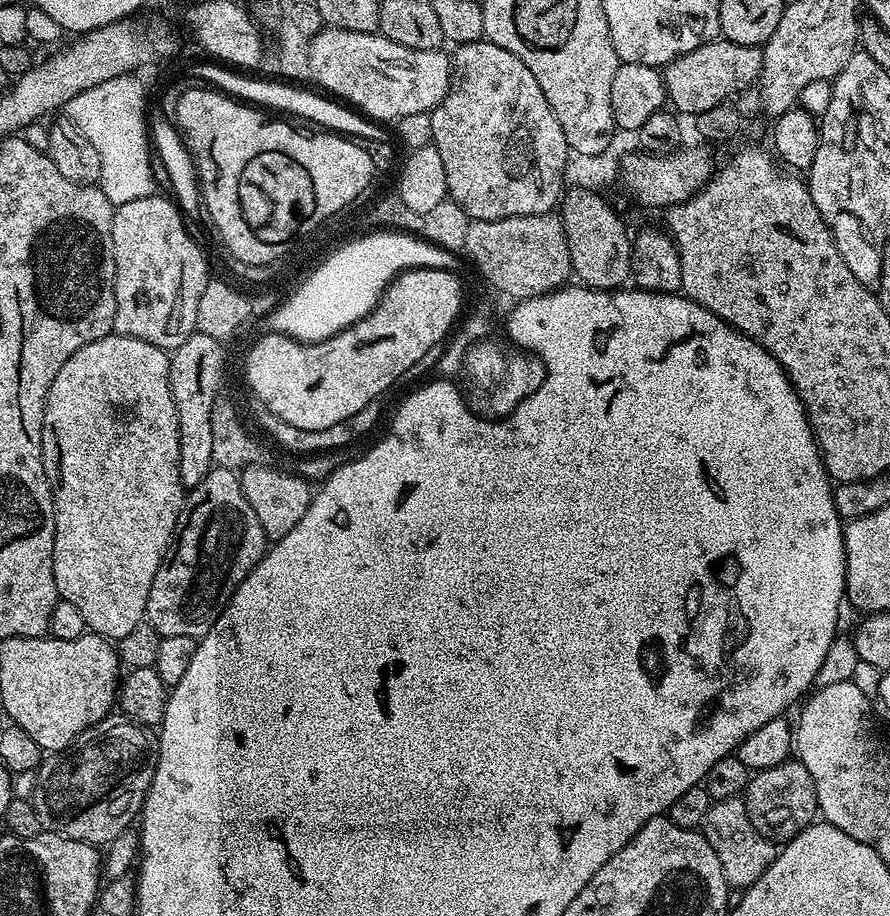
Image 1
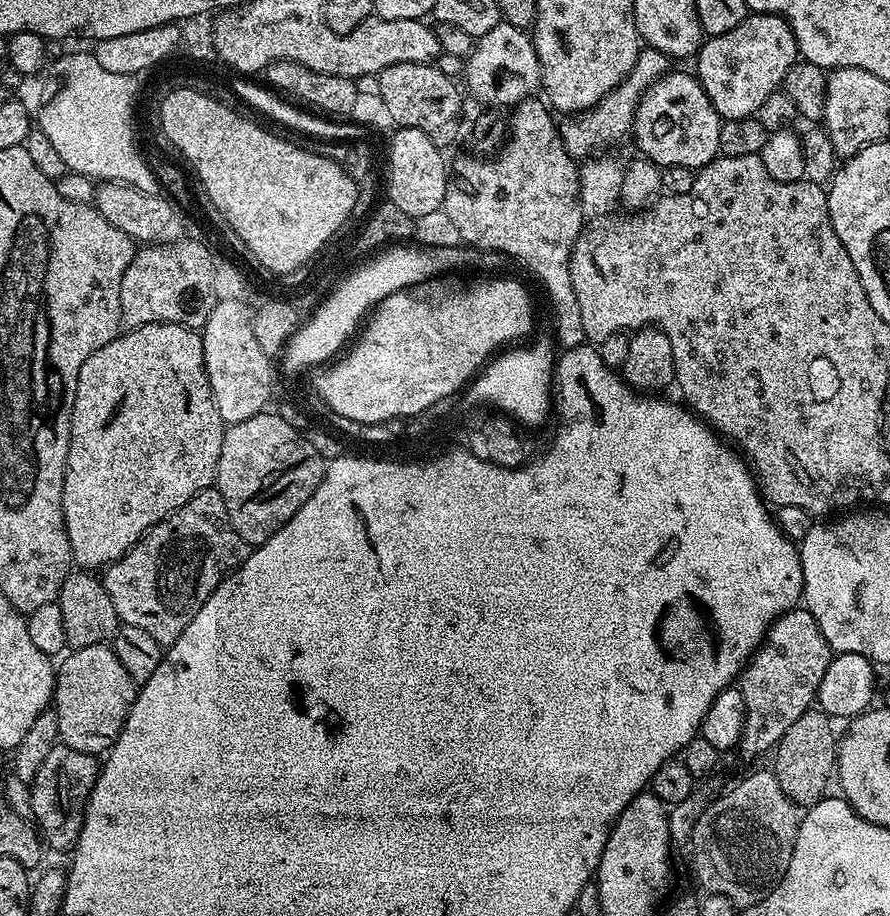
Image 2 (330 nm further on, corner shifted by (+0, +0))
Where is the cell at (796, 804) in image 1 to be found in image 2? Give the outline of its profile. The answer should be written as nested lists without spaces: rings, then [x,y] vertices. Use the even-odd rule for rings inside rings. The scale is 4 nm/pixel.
[[[813,706],[782,734],[782,738],[776,743],[774,757],[776,756],[776,781],[782,786],[782,794],[790,798],[797,806],[811,806],[819,800],[825,799],[829,791],[828,779],[831,781],[836,766],[836,749],[838,747],[838,732],[832,729],[833,717]]]

